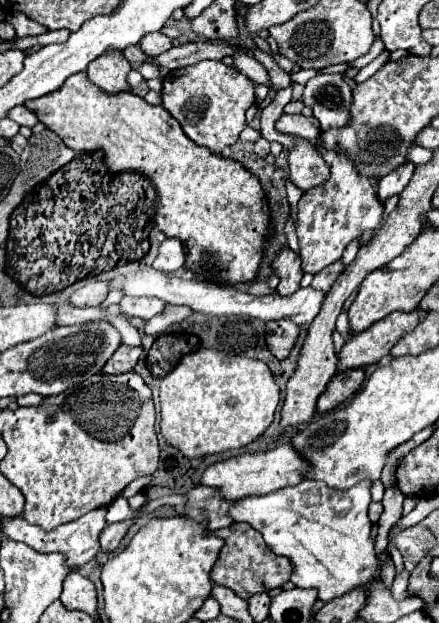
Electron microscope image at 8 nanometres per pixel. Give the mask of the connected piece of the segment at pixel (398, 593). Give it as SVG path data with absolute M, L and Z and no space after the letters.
M400 571L396 577L394 577L394 583L392 583L392 595L396 599L406 599L406 585L408 585L408 577L410 577L410 571Z

